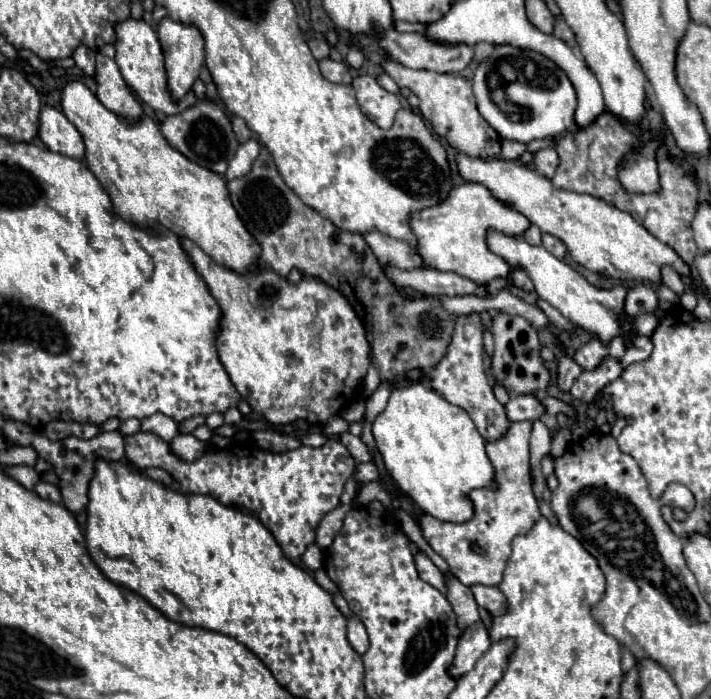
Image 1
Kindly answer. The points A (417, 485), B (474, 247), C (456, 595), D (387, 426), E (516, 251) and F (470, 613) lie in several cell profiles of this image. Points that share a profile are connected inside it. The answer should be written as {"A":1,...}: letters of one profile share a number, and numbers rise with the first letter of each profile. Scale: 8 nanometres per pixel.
{"A":1,"B":2,"C":3,"D":1,"E":4,"F":3}

